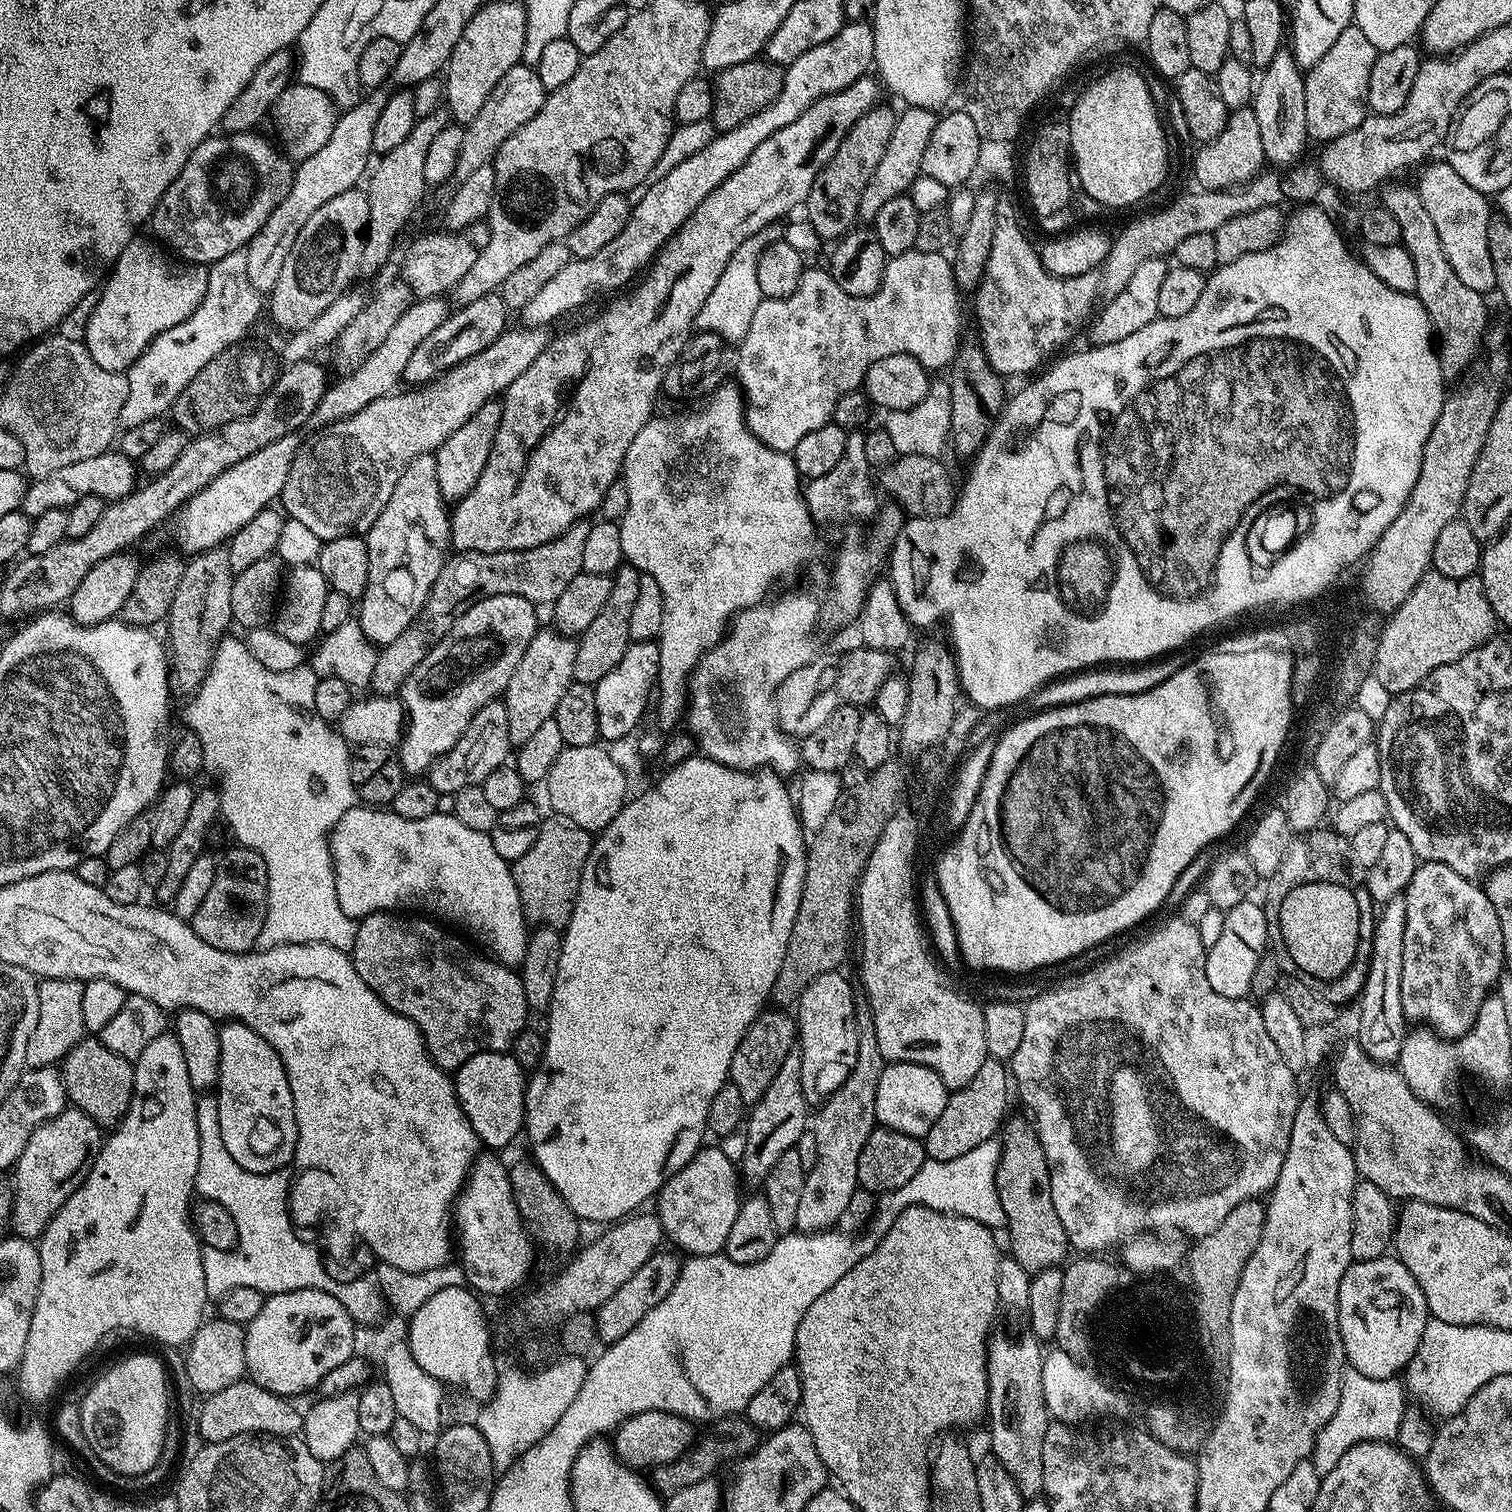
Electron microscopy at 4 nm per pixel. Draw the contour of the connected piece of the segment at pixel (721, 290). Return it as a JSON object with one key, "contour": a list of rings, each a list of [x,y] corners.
{"contour":[[[779,223],[769,224],[758,234],[746,238],[730,254],[730,262],[726,262],[726,268],[722,270],[722,276],[710,290],[710,298],[702,302],[702,310],[698,310],[694,325],[696,332],[713,332],[721,336],[728,346],[739,346],[742,338],[746,338],[746,330],[750,330],[750,321],[754,318],[754,310],[758,310],[761,302],[760,287],[758,286],[758,258],[762,250],[766,250],[768,244],[781,239],[782,228]]]}

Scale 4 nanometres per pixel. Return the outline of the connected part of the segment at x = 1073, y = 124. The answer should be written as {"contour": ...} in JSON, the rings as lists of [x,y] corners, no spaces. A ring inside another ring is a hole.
{"contour":[[[1116,68],[1113,72],[1108,72],[1105,76],[1100,76],[1080,97],[1076,100],[1076,105],[1072,108],[1072,113],[1066,117],[1066,123],[1070,130],[1070,146],[1072,147],[1072,163],[1074,165],[1074,176],[1078,181],[1078,188],[1085,192],[1096,204],[1105,204],[1108,208],[1128,208],[1131,204],[1136,204],[1139,200],[1147,198],[1151,192],[1156,192],[1164,184],[1164,179],[1168,176],[1168,140],[1164,137],[1164,124],[1160,121],[1160,112],[1156,109],[1156,100],[1152,97],[1152,92],[1148,89],[1148,84],[1144,81],[1144,76],[1140,72],[1135,72],[1132,68]]]}

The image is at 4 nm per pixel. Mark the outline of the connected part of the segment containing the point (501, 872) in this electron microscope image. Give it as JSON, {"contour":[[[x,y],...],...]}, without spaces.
{"contour":[[[357,806],[346,810],[346,814],[342,814],[342,818],[333,826],[328,838],[328,848],[332,851],[332,865],[336,875],[338,904],[342,906],[342,910],[346,915],[353,918],[363,918],[375,912],[396,912],[397,910],[408,910],[404,908],[421,908],[424,911],[421,913],[427,914],[445,925],[457,924],[461,928],[459,931],[465,937],[473,936],[481,944],[479,947],[487,955],[500,964],[504,964],[507,968],[516,968],[526,958],[526,946],[528,945],[530,928],[524,918],[522,902],[518,898],[518,886],[512,877],[509,861],[504,860],[502,854],[498,854],[498,850],[494,850],[494,842],[489,833],[470,830],[470,826],[462,826],[462,822],[458,822],[458,818],[451,814],[437,814],[430,818],[418,818],[415,820],[414,818],[402,818],[398,813],[385,810],[380,806]]]}

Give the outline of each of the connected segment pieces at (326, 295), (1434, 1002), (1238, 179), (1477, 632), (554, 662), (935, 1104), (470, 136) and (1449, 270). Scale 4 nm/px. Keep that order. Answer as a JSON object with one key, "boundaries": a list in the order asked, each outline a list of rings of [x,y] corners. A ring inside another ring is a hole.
{"boundaries":[[[[354,187],[335,195],[303,224],[278,274],[278,281],[268,294],[270,314],[282,331],[305,329],[351,287],[350,282],[359,273],[368,222],[368,195],[363,189]]],[[[1433,860],[1417,863],[1414,878],[1410,878],[1410,886],[1404,891],[1403,898],[1406,902],[1406,938],[1404,939],[1404,957],[1402,958],[1402,1010],[1404,1016],[1409,1022],[1431,1028],[1437,1036],[1449,1042],[1459,1040],[1474,1026],[1482,1002],[1499,985],[1501,975],[1506,968],[1502,926],[1498,922],[1498,914],[1494,914],[1494,906],[1490,902],[1490,898],[1484,893],[1483,887],[1476,880],[1468,880],[1462,874],[1458,874],[1458,870],[1450,870],[1450,866]],[[1468,916],[1476,916],[1476,928],[1472,928]]],[[[1251,107],[1229,111],[1228,121],[1220,134],[1213,140],[1201,143],[1196,152],[1192,172],[1201,189],[1209,192],[1222,192],[1240,187],[1254,179],[1265,167],[1262,150],[1262,133],[1258,130],[1258,118]]],[[[1435,570],[1425,572],[1414,586],[1410,598],[1387,617],[1388,625],[1379,629],[1374,674],[1393,694],[1409,692],[1424,683],[1438,666],[1462,659],[1475,648],[1493,639],[1498,621],[1479,575],[1448,578]]],[[[538,630],[534,638],[530,638],[530,646],[526,646],[526,654],[522,654],[522,662],[518,662],[518,670],[510,674],[510,682],[503,694],[506,706],[506,719],[510,725],[510,742],[513,749],[522,746],[526,738],[531,738],[546,722],[552,718],[554,710],[558,710],[558,701],[562,694],[573,684],[574,658],[576,657],[576,640],[564,636],[555,630]]],[[[885,1063],[882,1078],[878,1078],[878,1098],[874,1098],[876,1123],[881,1128],[893,1128],[902,1134],[923,1138],[930,1126],[938,1122],[938,1114],[946,1110],[950,1089],[934,1070],[917,1064]]],[[[521,62],[515,64],[506,74],[502,74],[502,82],[490,90],[490,98],[482,102],[482,110],[478,110],[475,118],[463,125],[462,146],[458,150],[458,162],[454,173],[457,181],[466,178],[478,166],[489,163],[495,157],[496,151],[518,130],[526,124],[544,105],[546,90],[542,86],[542,78],[538,78],[535,67],[529,67]]],[[[1388,182],[1383,185],[1379,193],[1379,203],[1398,222],[1402,229],[1400,243],[1410,254],[1414,262],[1414,271],[1418,277],[1418,286],[1415,296],[1422,302],[1426,314],[1432,323],[1432,331],[1438,337],[1438,355],[1440,369],[1445,378],[1460,376],[1476,360],[1476,355],[1481,355],[1482,345],[1489,331],[1488,304],[1485,293],[1470,290],[1458,274],[1454,274],[1454,266],[1450,266],[1450,258],[1446,258],[1446,250],[1442,250],[1442,242],[1438,239],[1438,229],[1422,203],[1419,191],[1408,184]],[[1384,192],[1384,193],[1383,193]]]]}

